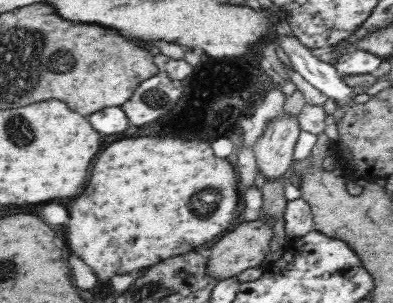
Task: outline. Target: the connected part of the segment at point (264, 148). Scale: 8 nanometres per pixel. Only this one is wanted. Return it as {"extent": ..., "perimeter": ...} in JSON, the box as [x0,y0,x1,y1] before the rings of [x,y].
{"extent":[253,109,301,180],"perimeter":[[[283,109],[283,113],[269,119],[265,131],[255,139],[253,153],[267,180],[280,179],[287,172],[301,130],[298,116]]]}

